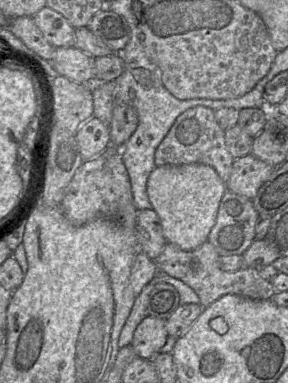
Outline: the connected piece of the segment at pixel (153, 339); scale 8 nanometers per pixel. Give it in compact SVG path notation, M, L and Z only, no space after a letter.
M147 316L138 324L130 343L137 357L151 359L159 353L168 337L166 320Z

